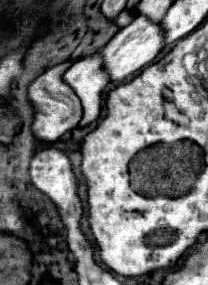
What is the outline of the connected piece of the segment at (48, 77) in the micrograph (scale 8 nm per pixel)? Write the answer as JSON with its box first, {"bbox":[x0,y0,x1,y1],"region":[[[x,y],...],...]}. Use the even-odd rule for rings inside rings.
{"bbox":[28,61,82,143],"region":[[[72,61],[60,63],[48,71],[44,71],[38,79],[34,79],[28,87],[28,99],[34,109],[34,121],[32,121],[32,135],[42,143],[56,143],[66,131],[74,129],[78,121],[82,119],[82,103],[78,101],[78,95],[62,81],[62,73],[72,65]]]}

